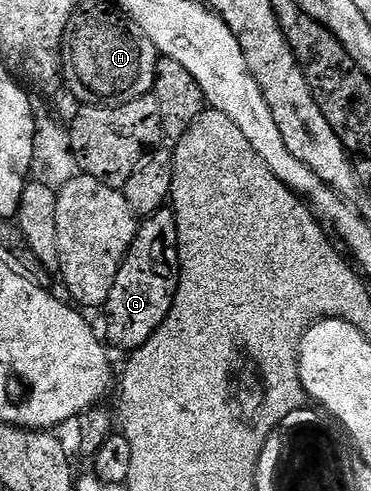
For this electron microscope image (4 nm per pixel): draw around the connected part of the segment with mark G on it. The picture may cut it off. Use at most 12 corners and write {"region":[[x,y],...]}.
{"region":[[176,211],[139,223],[106,303],[108,338],[137,350],[180,287]]}

